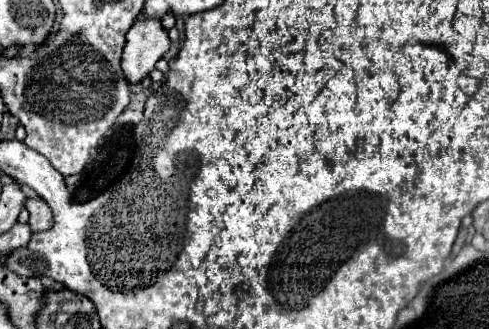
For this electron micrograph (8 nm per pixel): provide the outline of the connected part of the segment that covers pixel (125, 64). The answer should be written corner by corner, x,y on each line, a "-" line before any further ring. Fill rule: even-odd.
144,21
140,25
132,25
126,35
126,45
122,51
122,73
132,87
140,85
144,77
148,77
158,59
168,51
170,39
158,21

